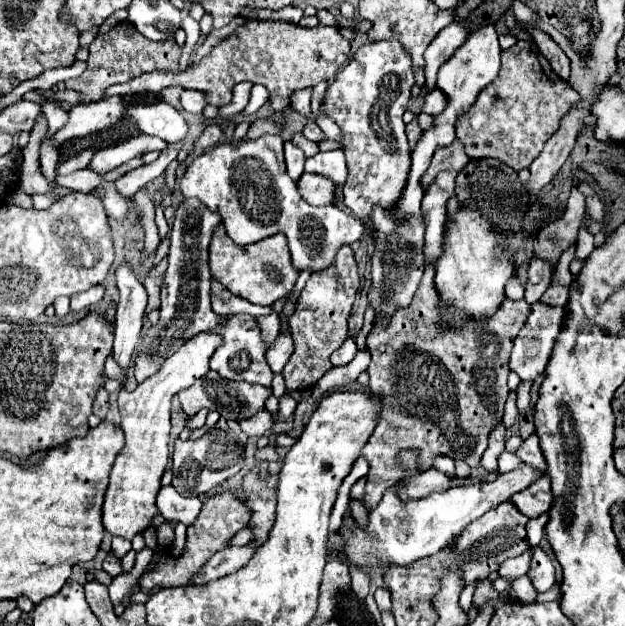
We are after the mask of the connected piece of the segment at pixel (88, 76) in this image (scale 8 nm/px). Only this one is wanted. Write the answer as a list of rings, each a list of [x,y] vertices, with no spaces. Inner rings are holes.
[[[128,21],[118,23],[116,27],[112,27],[108,33],[98,35],[92,45],[90,45],[90,57],[88,57],[88,69],[76,77],[66,81],[66,89],[72,89],[76,93],[80,93],[80,103],[88,105],[94,101],[104,99],[106,89],[118,83],[126,83],[132,77],[138,77],[146,71],[154,71],[154,69],[178,69],[178,59],[180,59],[182,49],[176,45],[174,39],[166,39],[166,41],[150,41],[146,37],[142,37],[134,25],[130,25]]]

